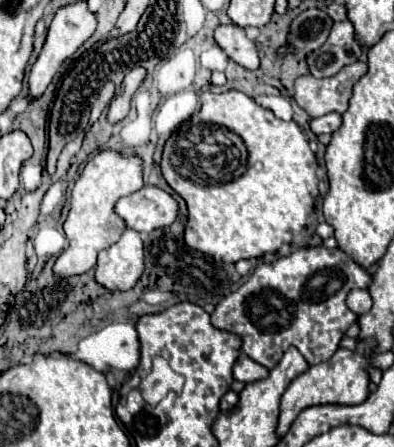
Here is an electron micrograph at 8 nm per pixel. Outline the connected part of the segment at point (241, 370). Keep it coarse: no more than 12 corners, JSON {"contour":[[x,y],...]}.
{"contour":[[239,355],[233,377],[243,383],[265,379],[269,371]]}

